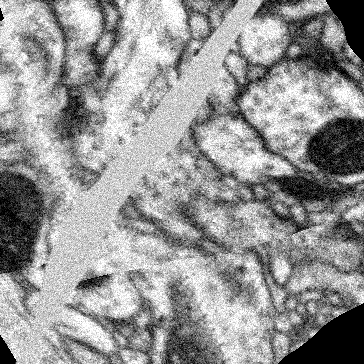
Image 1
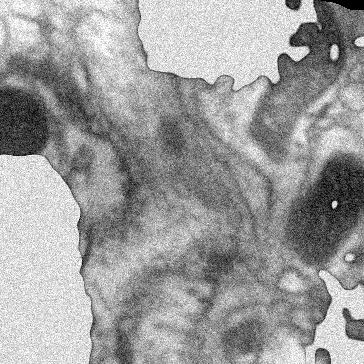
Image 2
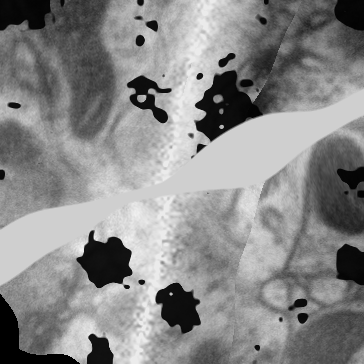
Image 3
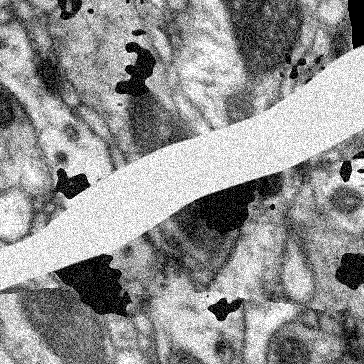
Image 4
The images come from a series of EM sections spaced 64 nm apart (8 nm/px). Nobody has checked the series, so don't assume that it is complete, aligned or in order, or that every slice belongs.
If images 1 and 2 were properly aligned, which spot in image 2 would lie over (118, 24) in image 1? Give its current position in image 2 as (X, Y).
(126, 315)

